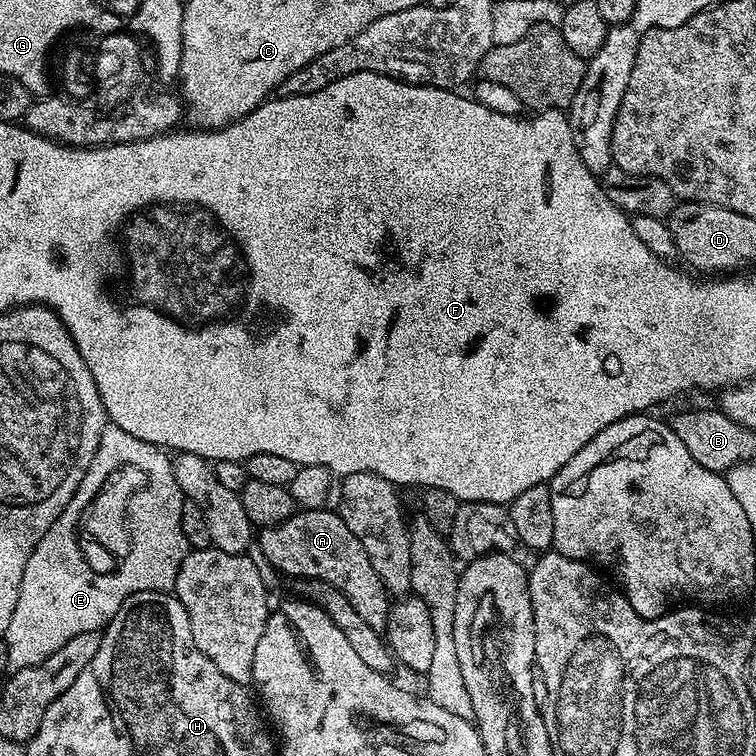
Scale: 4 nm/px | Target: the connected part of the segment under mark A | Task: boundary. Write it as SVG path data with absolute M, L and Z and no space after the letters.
M327 507L300 510L275 528L263 529L258 543L264 559L291 578L324 581L341 592L368 625L378 630L387 629L390 593L384 589L374 566L370 566L370 558L366 558L362 542L354 538L354 530L346 526L339 511L328 511Z

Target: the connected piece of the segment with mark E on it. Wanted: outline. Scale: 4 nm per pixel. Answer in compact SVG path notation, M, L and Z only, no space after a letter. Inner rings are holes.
M111 422L105 423L102 438L98 438L98 450L94 450L94 458L90 461L86 474L82 474L82 482L78 482L78 490L74 490L62 514L58 514L50 530L46 530L42 542L34 546L34 554L26 558L26 566L22 570L22 586L18 590L18 606L14 606L10 626L2 633L2 643L8 648L9 669L15 670L40 664L46 658L50 658L54 650L70 642L70 638L78 638L78 634L87 632L100 632L108 621L114 618L114 614L118 614L124 599L136 592L166 592L175 589L176 575L184 561L185 552L189 551L189 546L182 534L182 506L186 497L178 486L178 478L174 478L172 462L173 457L165 449L150 442L142 442L142 438L134 438L134 434L122 430L122 426ZM127 464L140 467L145 472L145 484L133 494L126 513L126 531L131 544L128 552L119 561L120 569L117 572L95 572L84 561L84 552L76 541L76 530L78 534L78 525L84 512L102 491L114 470Z

